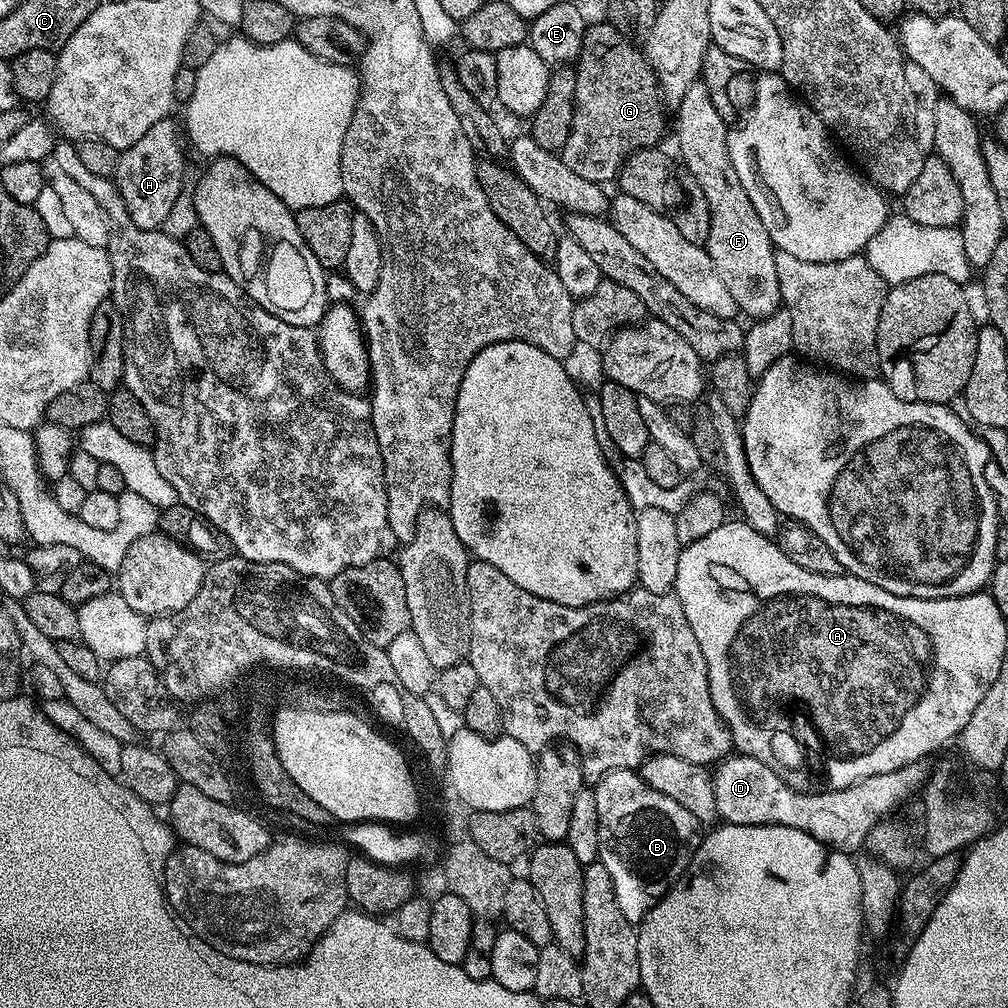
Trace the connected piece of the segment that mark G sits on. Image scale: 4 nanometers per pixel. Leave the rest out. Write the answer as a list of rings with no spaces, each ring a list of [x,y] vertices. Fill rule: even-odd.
[[[589,23],[584,30],[580,59],[575,61],[576,89],[574,90],[574,122],[570,138],[558,155],[578,174],[590,182],[604,186],[607,180],[615,181],[620,175],[624,159],[640,148],[650,148],[661,143],[664,136],[664,112],[666,105],[660,94],[660,83],[648,57],[624,33],[603,28],[600,24]]]

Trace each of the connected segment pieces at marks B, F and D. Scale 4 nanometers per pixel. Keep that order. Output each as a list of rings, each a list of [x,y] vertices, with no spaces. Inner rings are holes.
[[[631,768],[608,772],[595,781],[594,791],[598,802],[599,863],[604,864],[610,873],[610,882],[614,882],[614,898],[618,898],[622,914],[626,914],[630,923],[636,926],[688,869],[688,863],[702,839],[702,825],[690,810],[686,810],[686,806],[678,806],[674,798],[666,798],[666,794],[654,790],[640,777],[639,771]]]
[[[698,79],[682,94],[682,102],[674,110],[676,116],[676,140],[680,143],[680,156],[684,159],[683,167],[695,176],[706,194],[706,202],[710,202],[710,238],[706,245],[710,254],[710,262],[714,262],[714,270],[718,270],[718,278],[726,282],[726,290],[734,297],[737,309],[751,318],[759,318],[774,314],[782,306],[780,287],[778,286],[778,270],[774,270],[777,249],[770,234],[766,234],[766,226],[762,226],[762,218],[758,210],[754,210],[754,202],[750,202],[750,194],[738,182],[738,174],[734,174],[734,166],[730,162],[728,149],[729,125],[725,124],[722,114],[710,102],[710,90],[706,90],[703,79]]]
[[[733,754],[715,765],[712,785],[714,798],[718,802],[719,819],[725,824],[794,826],[794,830],[802,830],[818,838],[818,842],[822,842],[829,849],[852,854],[865,847],[870,830],[874,830],[878,821],[891,817],[899,804],[906,803],[915,792],[917,795],[923,789],[930,775],[929,769],[924,767],[923,763],[911,764],[902,766],[902,770],[890,770],[890,774],[874,774],[874,778],[862,778],[845,788],[799,792],[788,785],[773,768],[766,766],[766,762],[758,762],[758,758]]]

